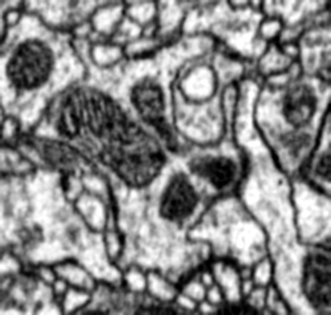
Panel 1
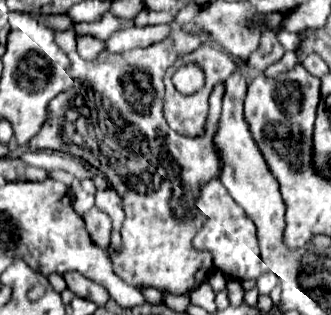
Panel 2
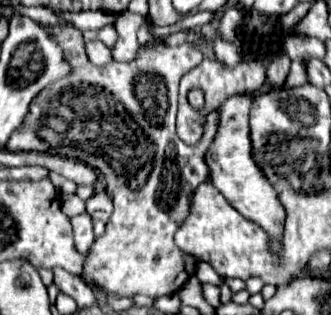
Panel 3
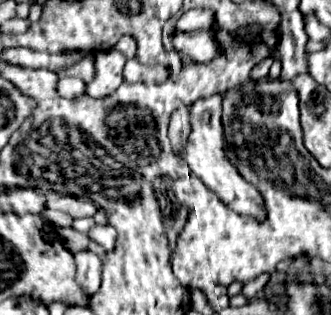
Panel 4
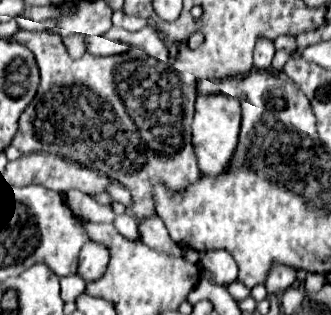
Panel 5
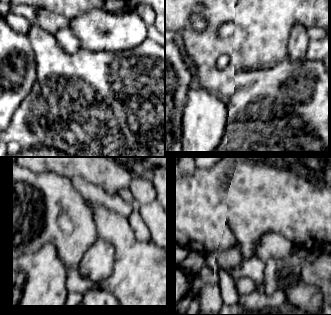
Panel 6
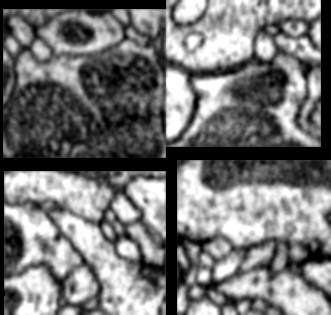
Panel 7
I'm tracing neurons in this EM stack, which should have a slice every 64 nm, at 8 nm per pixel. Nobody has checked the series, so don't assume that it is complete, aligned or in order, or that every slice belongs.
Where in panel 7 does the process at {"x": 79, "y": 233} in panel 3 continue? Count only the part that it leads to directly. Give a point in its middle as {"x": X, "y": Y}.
{"x": 80, "y": 285}

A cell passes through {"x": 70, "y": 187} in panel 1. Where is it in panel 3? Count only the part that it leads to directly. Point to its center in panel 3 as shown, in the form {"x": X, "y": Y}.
{"x": 73, "y": 206}

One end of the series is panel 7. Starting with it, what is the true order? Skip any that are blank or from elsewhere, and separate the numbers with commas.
7, 6, 5, 4, 3, 2, 1

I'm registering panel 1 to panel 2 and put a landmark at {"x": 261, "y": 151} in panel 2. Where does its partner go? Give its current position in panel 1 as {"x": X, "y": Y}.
{"x": 269, "y": 157}

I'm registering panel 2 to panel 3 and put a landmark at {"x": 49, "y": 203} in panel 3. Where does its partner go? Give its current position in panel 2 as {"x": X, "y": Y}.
{"x": 59, "y": 205}

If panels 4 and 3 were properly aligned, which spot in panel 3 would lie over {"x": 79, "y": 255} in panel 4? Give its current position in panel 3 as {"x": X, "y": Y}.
{"x": 75, "y": 226}

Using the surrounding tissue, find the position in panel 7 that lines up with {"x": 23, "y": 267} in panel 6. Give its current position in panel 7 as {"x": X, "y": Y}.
{"x": 10, "y": 290}

